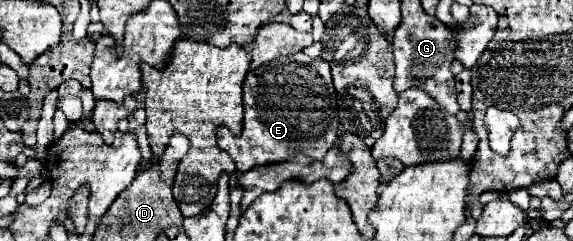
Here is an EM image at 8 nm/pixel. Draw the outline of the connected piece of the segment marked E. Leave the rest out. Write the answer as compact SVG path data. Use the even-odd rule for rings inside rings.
M303 53L269 61L251 71L243 81L245 119L239 135L217 129L217 145L231 155L239 173L253 167L285 161L297 153L323 159L337 141L337 93L331 83L329 63Z

